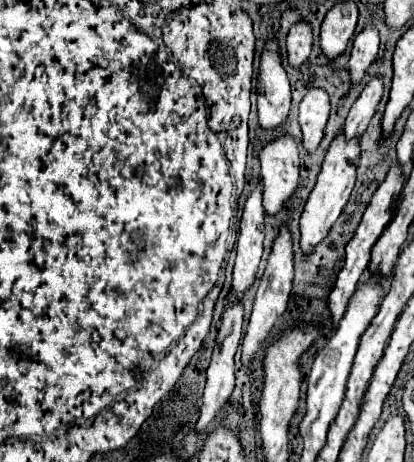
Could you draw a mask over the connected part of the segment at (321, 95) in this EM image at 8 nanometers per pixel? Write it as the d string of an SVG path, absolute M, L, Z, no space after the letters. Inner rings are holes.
M310 88L298 106L300 126L302 126L302 144L308 152L314 152L324 136L324 128L328 122L328 94L322 88Z

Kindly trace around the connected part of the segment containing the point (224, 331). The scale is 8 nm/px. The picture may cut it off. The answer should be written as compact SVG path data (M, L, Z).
M242 304L226 306L226 310L222 312L216 344L214 344L214 350L212 350L212 360L210 360L210 366L206 368L204 404L202 404L202 414L200 414L200 420L198 420L198 430L208 428L208 424L214 420L214 416L220 412L220 408L226 404L226 400L230 398L230 394L234 390L234 354L236 354L240 338L242 338L242 312L244 312Z

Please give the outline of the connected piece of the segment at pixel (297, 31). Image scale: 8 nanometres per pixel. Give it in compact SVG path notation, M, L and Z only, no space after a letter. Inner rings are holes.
M296 22L288 32L288 60L294 68L302 66L312 50L312 28L308 22Z

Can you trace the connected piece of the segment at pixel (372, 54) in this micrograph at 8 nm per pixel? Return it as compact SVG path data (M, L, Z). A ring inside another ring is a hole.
M366 26L362 32L356 34L352 44L352 56L350 56L352 82L358 82L366 76L366 70L376 60L376 54L378 54L378 28Z

